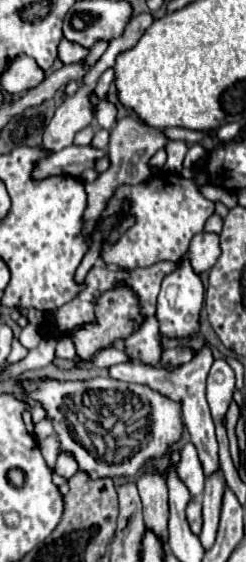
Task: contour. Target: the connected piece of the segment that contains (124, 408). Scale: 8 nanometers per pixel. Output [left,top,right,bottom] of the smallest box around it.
[21,378,185,480]

